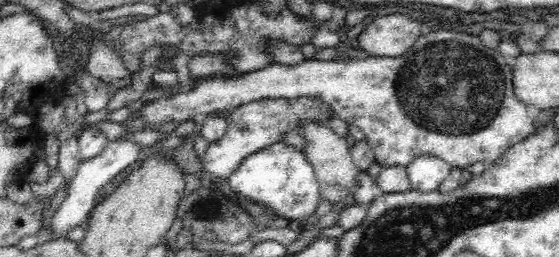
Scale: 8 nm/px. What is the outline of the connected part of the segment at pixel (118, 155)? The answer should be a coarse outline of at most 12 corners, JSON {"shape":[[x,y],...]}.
{"shape":[[129,137],[85,160],[50,223],[54,235],[87,221],[95,193],[136,163],[143,146]]}

